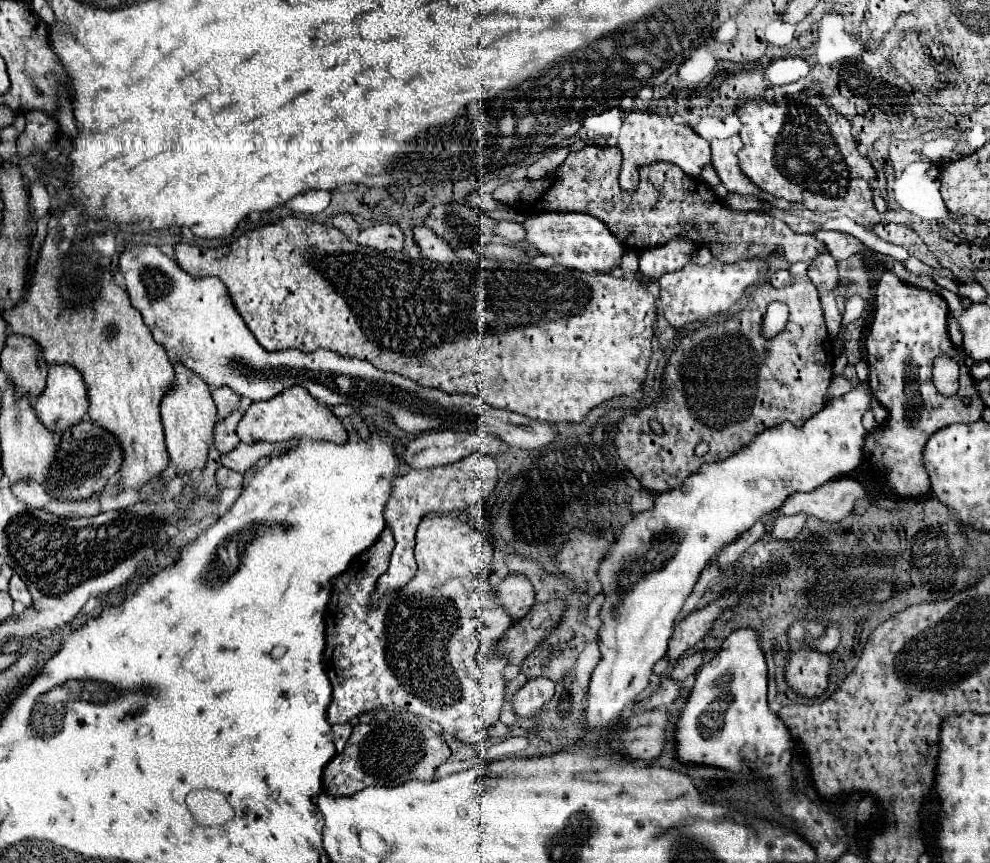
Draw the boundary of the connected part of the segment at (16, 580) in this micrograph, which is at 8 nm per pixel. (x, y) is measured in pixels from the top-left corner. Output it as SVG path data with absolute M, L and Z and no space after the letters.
M14 574L14 576L10 578L8 594L12 596L12 600L20 602L22 606L32 606L32 596L30 596L30 592L28 592L28 588L26 588L24 580L22 580L18 574Z

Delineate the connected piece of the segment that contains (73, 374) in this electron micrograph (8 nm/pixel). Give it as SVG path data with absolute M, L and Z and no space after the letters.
M66 364L50 366L46 390L38 396L38 400L34 404L34 412L36 412L38 420L44 426L48 426L54 434L62 434L68 428L82 422L86 410L88 410L88 394L86 394L86 386L84 386L80 372L76 372L76 368L66 366Z

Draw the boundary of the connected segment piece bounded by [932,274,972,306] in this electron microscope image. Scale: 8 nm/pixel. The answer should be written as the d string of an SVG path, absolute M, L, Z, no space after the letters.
M932 274L932 280L938 284L938 286L942 286L942 288L946 288L946 290L950 290L952 294L956 294L960 300L964 300L966 302L966 306L970 306L972 302L970 302L970 298L966 298L966 296L962 296L960 292L958 292L958 282L954 282L950 276L940 276L940 274Z

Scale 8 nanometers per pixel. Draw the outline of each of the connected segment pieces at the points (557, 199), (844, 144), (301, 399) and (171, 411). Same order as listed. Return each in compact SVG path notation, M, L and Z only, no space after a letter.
M586 146L580 152L574 152L566 158L566 162L554 170L552 174L548 174L542 180L508 180L504 184L500 184L494 190L494 198L500 200L500 190L508 190L508 204L516 206L520 212L524 214L538 214L544 210L550 212L584 212L590 216L600 218L610 232L622 240L628 248L632 250L646 250L652 246L660 246L676 236L686 236L692 238L694 242L706 246L712 250L712 254L716 258L720 258L722 262L738 262L738 258L764 258L770 256L778 246L784 246L786 258L788 262L812 262L818 254L822 254L826 250L826 246L816 240L812 234L794 234L784 222L780 222L778 218L768 218L766 214L736 214L732 210L728 210L728 206L724 206L724 202L714 196L714 192L706 186L706 182L702 180L694 180L690 176L686 176L678 166L674 164L666 164L666 162L656 162L652 166L644 166L640 168L640 182L634 192L624 192L618 186L618 172L620 172L620 164L622 164L622 154L618 148L598 148L598 146Z
M802 92L784 98L780 104L770 104L758 98L740 104L736 113L744 124L740 132L744 148L738 152L740 168L756 186L778 198L802 202L808 210L820 216L828 218L848 216L864 228L872 228L881 221L882 214L872 204L870 182L876 178L874 168L866 158L858 154L858 146L850 134L850 122L834 108L828 108L824 104L824 98L820 96L808 98Z
M292 386L266 402L252 402L246 414L242 416L236 434L240 442L254 444L254 442L286 442L290 438L312 438L312 440L328 440L342 444L348 440L348 430L344 428L342 420L334 416L334 412L314 400L308 390L300 386Z
M178 362L174 364L176 368L176 388L172 388L162 404L162 424L166 432L166 446L170 454L170 462L176 466L178 476L190 476L194 470L202 470L208 460L208 448L212 444L214 436L214 426L216 426L216 406L210 396L208 384L194 374L192 370L180 366Z

